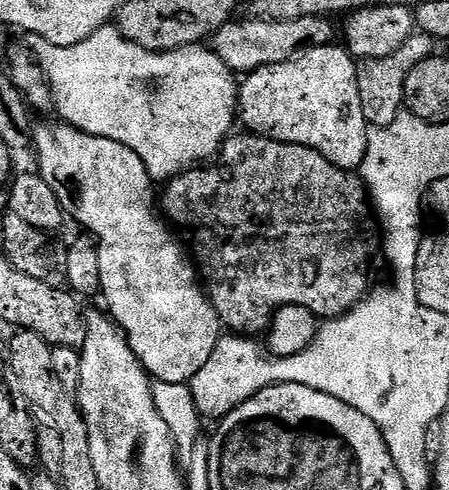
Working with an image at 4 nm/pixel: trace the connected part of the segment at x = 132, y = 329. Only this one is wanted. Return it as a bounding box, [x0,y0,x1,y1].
[33,124,221,384]

